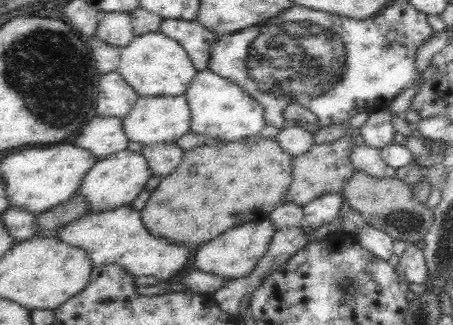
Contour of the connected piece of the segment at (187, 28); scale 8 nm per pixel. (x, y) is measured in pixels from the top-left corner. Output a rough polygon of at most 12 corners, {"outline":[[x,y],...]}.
{"outline":[[162,19],[159,31],[186,50],[198,71],[218,37],[196,20]]}

